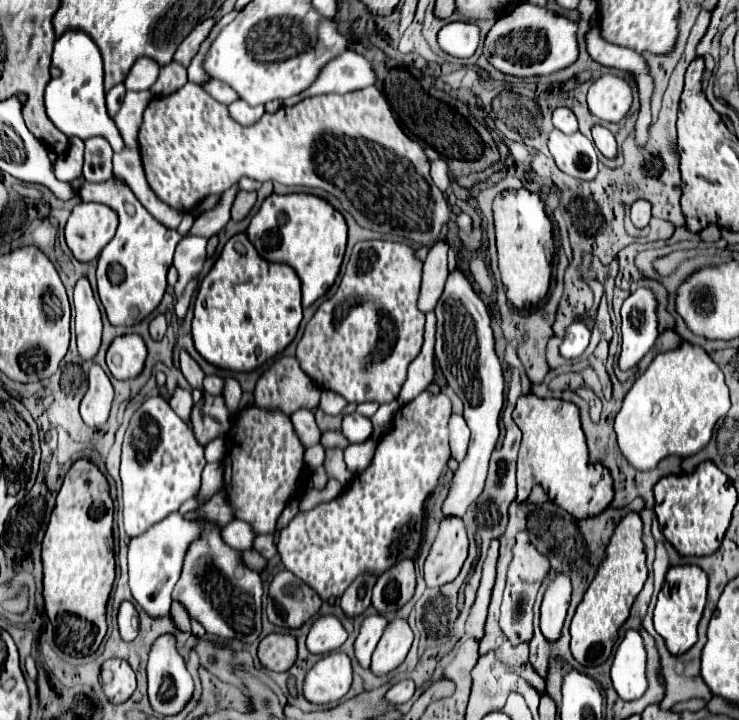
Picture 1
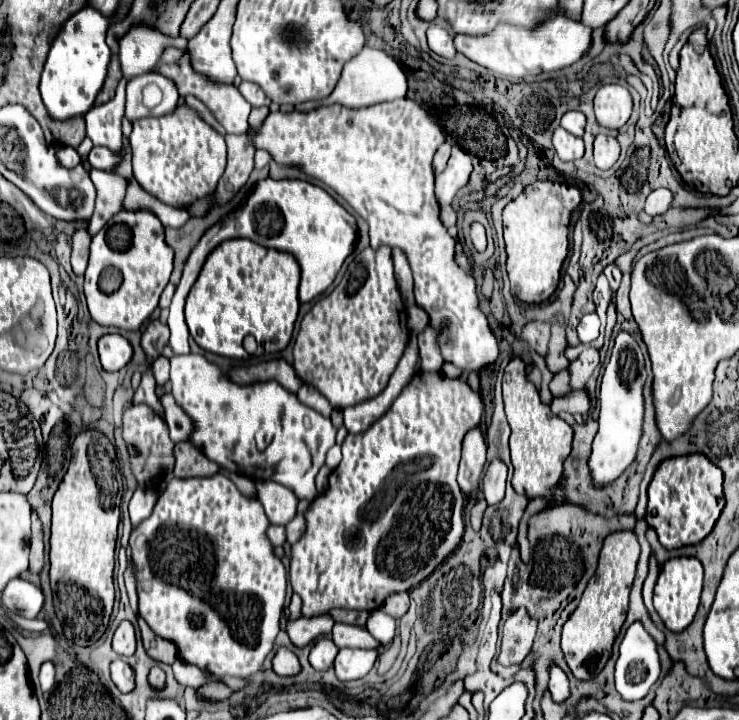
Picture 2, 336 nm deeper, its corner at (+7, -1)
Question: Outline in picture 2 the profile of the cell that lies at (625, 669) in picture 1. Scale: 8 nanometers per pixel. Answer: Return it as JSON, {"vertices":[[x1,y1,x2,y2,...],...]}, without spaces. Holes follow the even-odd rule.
{"vertices":[[642,622,628,626,616,662,616,690,624,700,640,700,660,676,660,656,654,638]]}

